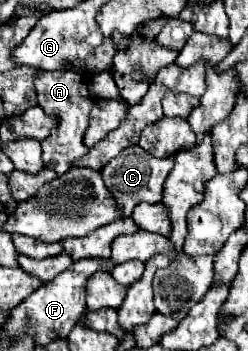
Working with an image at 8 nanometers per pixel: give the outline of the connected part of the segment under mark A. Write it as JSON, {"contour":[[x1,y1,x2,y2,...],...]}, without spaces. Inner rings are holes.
{"contour":[[40,72,36,78,36,92,40,108,46,114,58,118,58,126,50,132,46,140,42,140,42,160,46,168,52,168,58,176,62,176,70,170,70,164,76,158,82,158,88,152,82,138,90,120,92,98,84,76,78,72]]}

